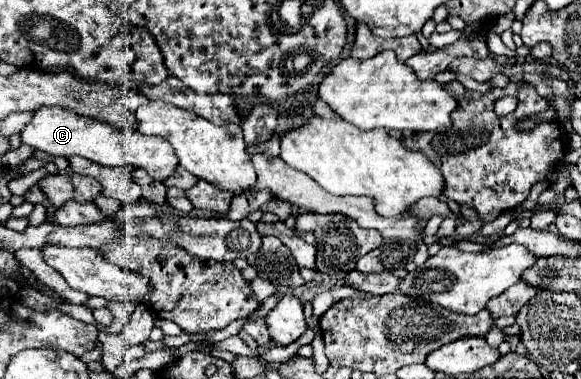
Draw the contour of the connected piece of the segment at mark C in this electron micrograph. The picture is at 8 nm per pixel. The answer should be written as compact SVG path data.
M41 106L35 110L33 120L21 130L21 144L31 146L33 150L47 152L51 156L83 156L95 164L101 166L135 166L145 168L151 178L165 180L173 174L177 166L177 158L173 154L171 144L167 144L163 138L145 136L137 132L135 128L115 130L107 122L99 122L93 118L77 116L75 112L67 112L61 108L47 108Z

